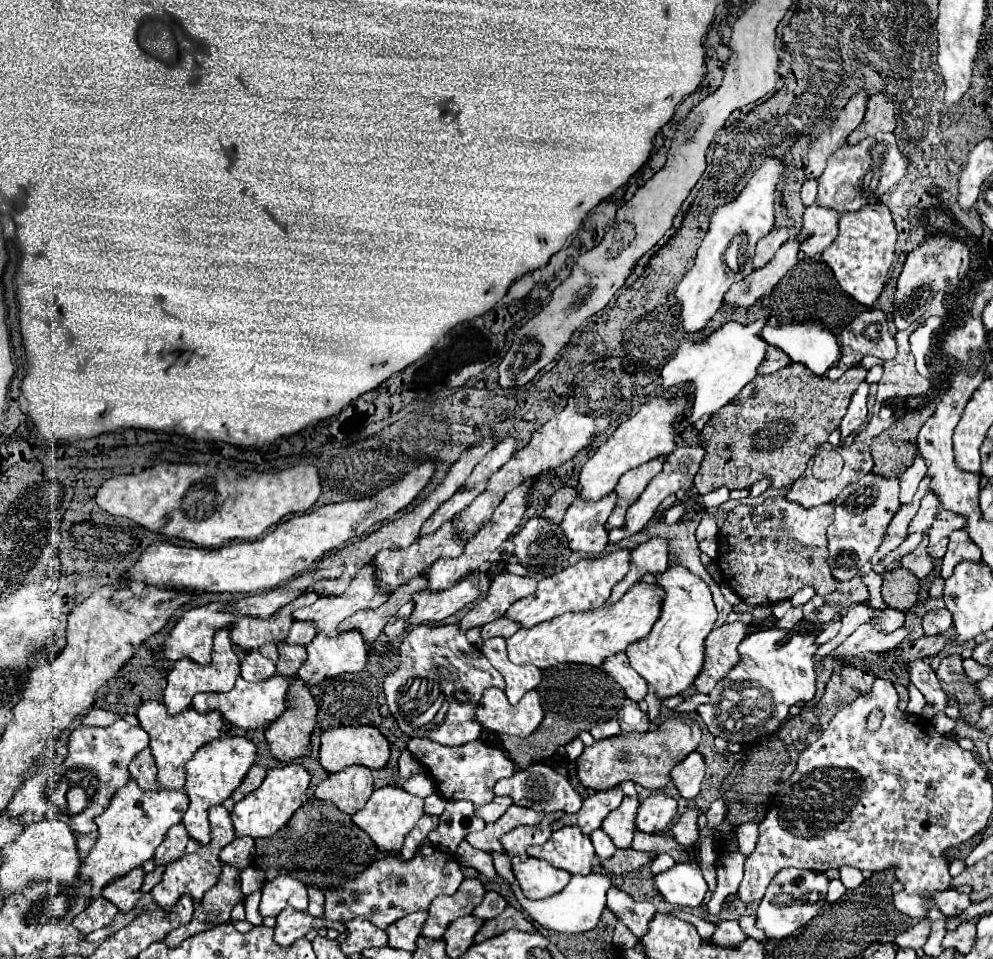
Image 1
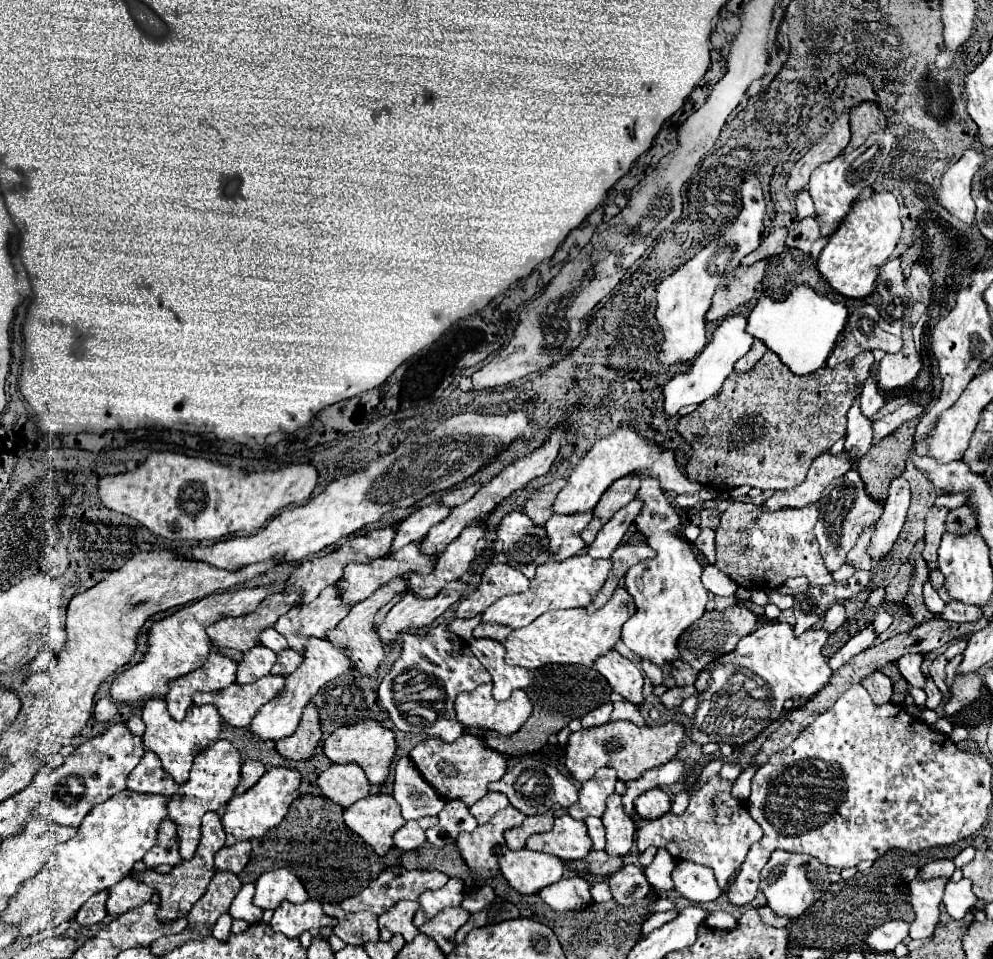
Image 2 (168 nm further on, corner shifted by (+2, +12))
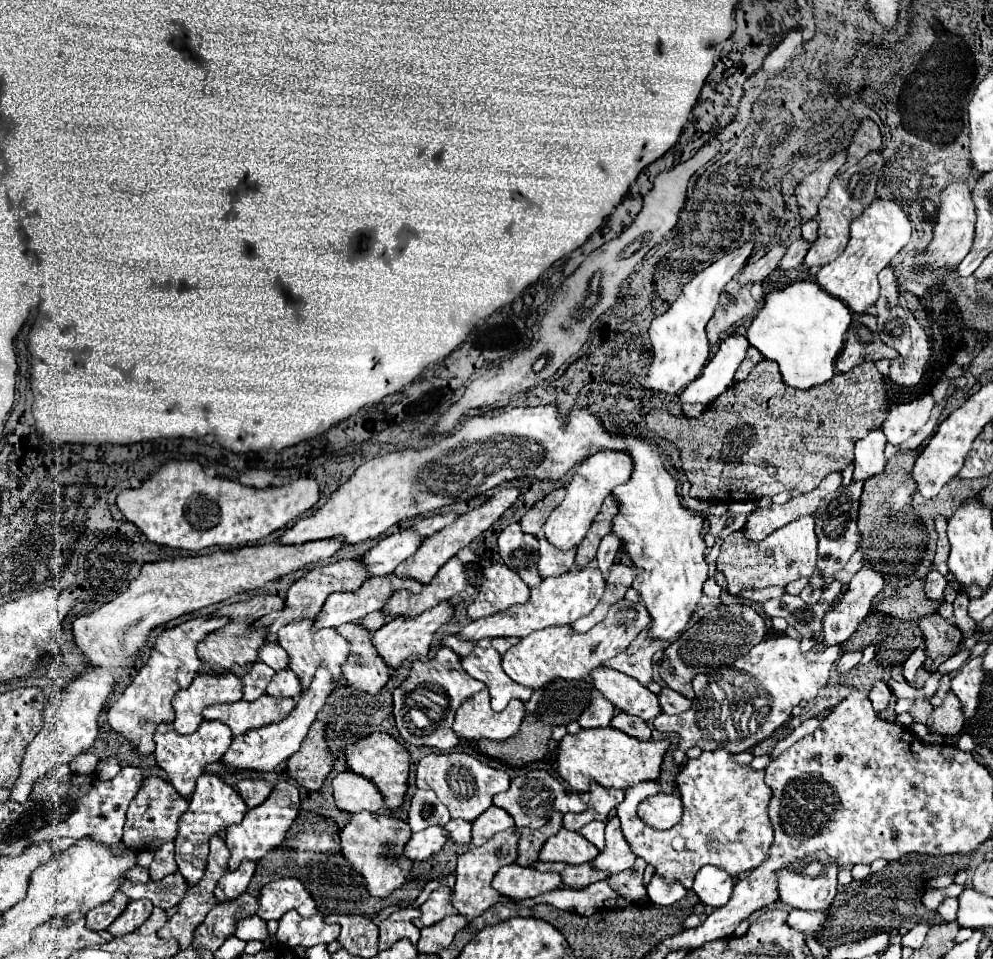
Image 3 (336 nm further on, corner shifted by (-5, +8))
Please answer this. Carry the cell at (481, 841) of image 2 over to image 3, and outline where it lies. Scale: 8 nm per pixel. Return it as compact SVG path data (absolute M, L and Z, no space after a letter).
M516 827L506 829L504 833L494 835L488 843L484 843L482 847L474 847L462 855L458 855L458 865L456 865L456 887L454 887L454 895L452 895L452 905L458 909L460 915L464 915L468 921L472 921L474 917L482 915L488 907L492 907L494 903L500 901L500 893L490 885L494 875L498 873L500 867L510 865L516 861L518 851L516 851L516 843L518 843L518 835L516 835Z

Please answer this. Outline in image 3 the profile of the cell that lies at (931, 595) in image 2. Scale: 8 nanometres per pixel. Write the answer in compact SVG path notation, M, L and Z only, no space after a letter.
M932 569L926 575L926 585L924 585L926 597L932 599L932 601L944 601L944 589L946 589L946 585L948 585L946 577L942 577L936 569Z

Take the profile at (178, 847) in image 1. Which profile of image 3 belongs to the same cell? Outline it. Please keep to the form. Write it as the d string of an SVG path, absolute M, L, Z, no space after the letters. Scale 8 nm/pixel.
M166 841L162 843L156 853L154 853L154 861L150 865L150 877L156 881L156 879L162 879L174 871L178 871L176 867L176 861L174 861L174 843Z

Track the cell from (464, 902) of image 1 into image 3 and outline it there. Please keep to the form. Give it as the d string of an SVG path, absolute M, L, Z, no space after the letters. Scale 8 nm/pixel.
M428 899L428 901L420 907L420 911L422 911L420 921L422 921L424 927L430 927L430 925L438 923L440 919L444 919L446 915L456 913L456 909L450 905L448 899L446 899L446 901L434 901L434 899Z

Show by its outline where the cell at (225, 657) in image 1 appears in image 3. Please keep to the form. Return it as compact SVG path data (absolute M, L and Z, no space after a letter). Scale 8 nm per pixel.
M202 673L188 689L174 697L174 731L188 735L202 723L202 709L214 703L234 703L242 699L242 681L234 673Z

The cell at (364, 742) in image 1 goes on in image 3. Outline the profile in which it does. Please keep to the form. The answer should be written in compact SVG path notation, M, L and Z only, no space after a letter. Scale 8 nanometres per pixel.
M378 731L378 733L372 733L370 737L364 737L362 741L356 741L354 745L348 745L346 765L350 771L370 779L380 789L384 803L390 811L396 811L402 805L402 797L406 793L406 781L408 781L408 769L410 769L410 753L392 735Z

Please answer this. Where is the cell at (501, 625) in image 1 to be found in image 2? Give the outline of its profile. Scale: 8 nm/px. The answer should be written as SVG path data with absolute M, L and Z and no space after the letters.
M477 625L473 631L473 637L487 637L487 639L495 639L499 643L503 643L507 639L507 635L511 633L511 629L507 629L505 625Z

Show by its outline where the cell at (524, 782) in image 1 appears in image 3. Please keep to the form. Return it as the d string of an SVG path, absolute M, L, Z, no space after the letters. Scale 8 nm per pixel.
M532 769L524 775L514 777L510 783L510 789L494 797L494 805L506 809L514 817L516 827L530 827L530 829L540 829L556 811L582 813L586 809L586 803L582 801L580 793L568 791L554 775L550 775L544 769Z

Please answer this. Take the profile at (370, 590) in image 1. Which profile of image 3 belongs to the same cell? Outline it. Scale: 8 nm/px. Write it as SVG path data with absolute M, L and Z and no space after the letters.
M300 617L298 621L292 621L288 623L286 627L282 627L278 631L278 643L286 649L288 657L290 657L290 667L298 673L300 681L302 681L302 689L306 689L316 673L316 669L320 665L326 665L334 677L342 677L342 663L346 661L348 653L350 653L350 641L346 641L338 629L314 629L314 619L308 619L308 617Z

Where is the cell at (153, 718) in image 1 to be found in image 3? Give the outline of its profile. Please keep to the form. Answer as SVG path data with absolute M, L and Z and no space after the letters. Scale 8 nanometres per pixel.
M202 721L202 725L198 727L196 733L192 735L180 735L174 733L174 729L166 723L158 725L156 733L154 733L154 741L156 741L156 763L166 771L168 781L176 787L176 791L182 797L190 797L196 789L196 779L204 773L208 763L214 763L222 757L222 753L226 753L226 749L230 747L232 741L232 733L230 727L222 725L220 721Z

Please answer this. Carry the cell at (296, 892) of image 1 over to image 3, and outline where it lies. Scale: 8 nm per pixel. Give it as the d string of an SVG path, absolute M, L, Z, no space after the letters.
M296 877L278 879L262 887L258 897L258 911L256 915L264 921L280 919L286 911L296 909L302 917L310 917L316 913L314 899L304 889L304 885Z

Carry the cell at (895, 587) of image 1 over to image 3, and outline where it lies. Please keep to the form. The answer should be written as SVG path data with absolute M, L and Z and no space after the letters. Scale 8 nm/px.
M914 579L910 585L896 591L896 595L880 601L876 605L876 611L884 613L884 615L892 615L902 621L916 621L918 617L934 613L938 607L940 607L940 603L930 601L924 595L924 581Z

